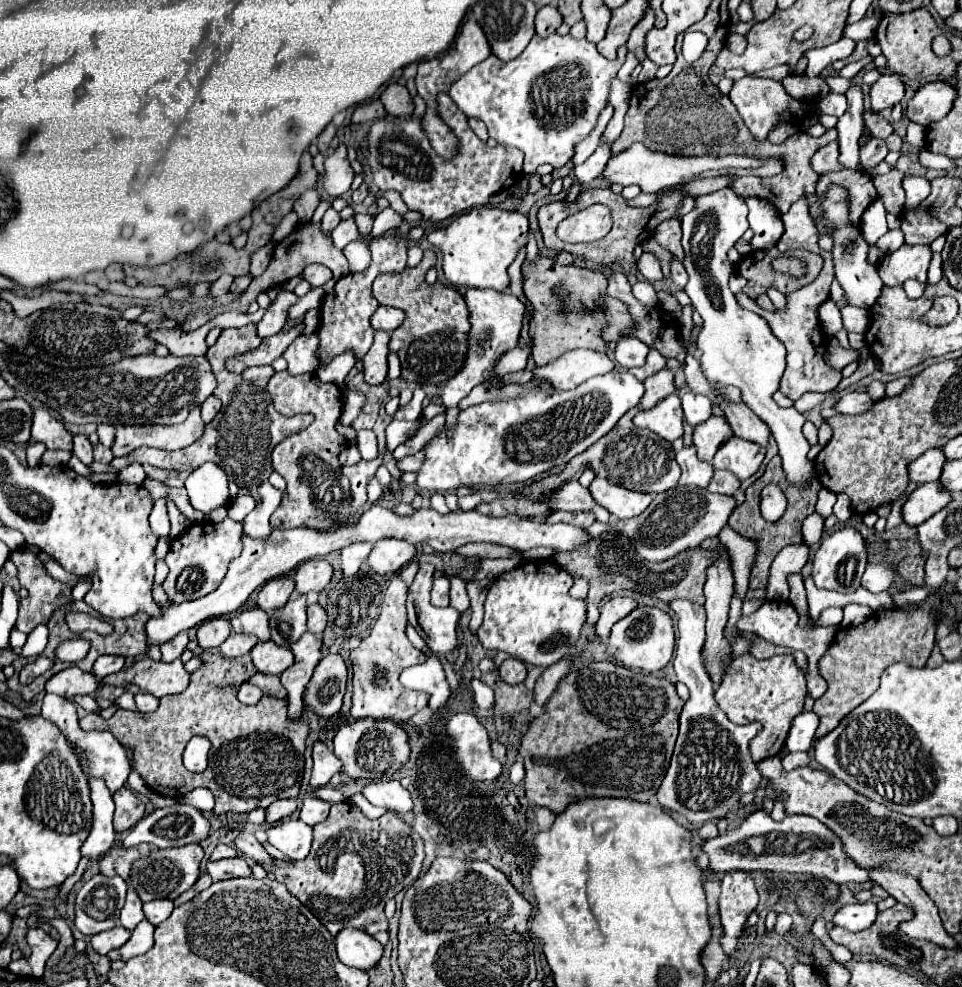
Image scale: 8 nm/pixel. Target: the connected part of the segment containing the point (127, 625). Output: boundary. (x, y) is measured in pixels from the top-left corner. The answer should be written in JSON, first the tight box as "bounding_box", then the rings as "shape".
{"bounding_box":[75,612,147,672],"shape":[[[139,612],[127,620],[107,620],[113,626],[113,632],[109,636],[101,634],[89,634],[85,638],[91,640],[91,650],[89,654],[75,662],[83,672],[91,672],[93,662],[101,654],[117,654],[117,656],[139,656],[147,652],[147,614]]]}

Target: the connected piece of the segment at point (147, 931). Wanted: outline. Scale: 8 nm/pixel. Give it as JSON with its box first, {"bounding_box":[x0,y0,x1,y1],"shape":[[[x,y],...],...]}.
{"bounding_box":[107,920,153,960],"shape":[[[143,920],[133,932],[131,932],[131,938],[119,948],[119,950],[111,950],[107,956],[111,960],[129,960],[129,958],[135,958],[135,956],[141,956],[145,954],[151,946],[153,946],[153,924],[149,920]]]}

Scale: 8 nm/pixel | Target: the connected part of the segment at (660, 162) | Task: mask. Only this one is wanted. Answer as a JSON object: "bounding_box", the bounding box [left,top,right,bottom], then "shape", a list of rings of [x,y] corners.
{"bounding_box":[603,142,783,192],"shape":[[[635,142],[631,144],[627,150],[615,154],[609,158],[605,170],[603,170],[603,178],[609,184],[621,184],[621,186],[629,186],[629,184],[637,184],[643,192],[661,192],[665,188],[677,186],[677,184],[687,184],[691,180],[699,180],[699,178],[715,178],[715,176],[759,176],[759,178],[767,178],[767,176],[775,176],[783,172],[783,160],[781,158],[753,158],[753,156],[673,156],[673,154],[665,154],[665,152],[653,152],[649,150],[643,142]]]}

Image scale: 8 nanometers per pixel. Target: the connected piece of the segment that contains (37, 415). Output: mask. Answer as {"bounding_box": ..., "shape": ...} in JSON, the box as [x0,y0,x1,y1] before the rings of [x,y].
{"bounding_box":[31,408,73,450],"shape":[[[45,408],[33,410],[31,436],[37,442],[45,442],[47,450],[71,450],[73,448],[73,436]]]}

